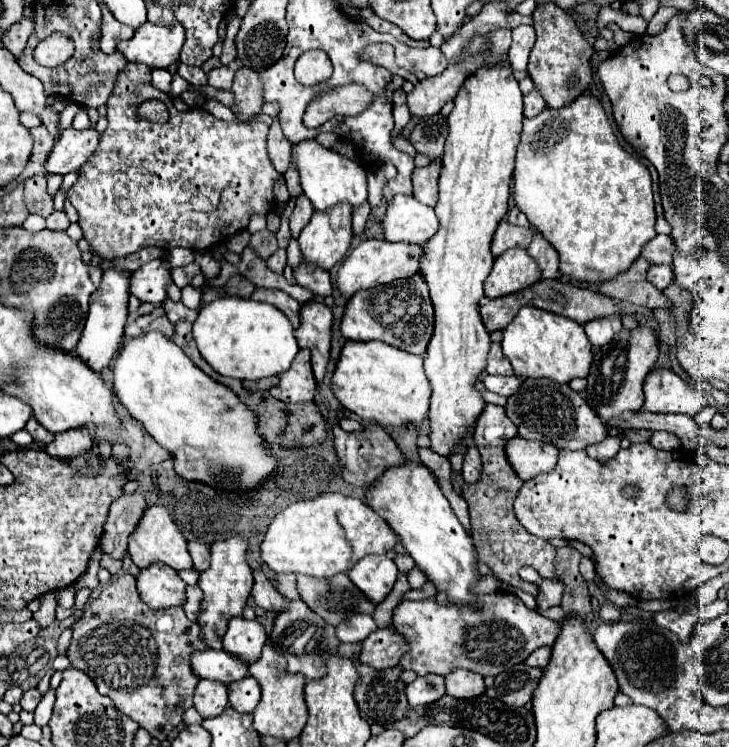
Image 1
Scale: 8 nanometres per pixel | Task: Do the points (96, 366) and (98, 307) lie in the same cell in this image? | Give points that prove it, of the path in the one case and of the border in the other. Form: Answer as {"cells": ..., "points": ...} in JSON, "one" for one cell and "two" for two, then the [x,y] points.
{"cells":"one","points":[[97,337]]}

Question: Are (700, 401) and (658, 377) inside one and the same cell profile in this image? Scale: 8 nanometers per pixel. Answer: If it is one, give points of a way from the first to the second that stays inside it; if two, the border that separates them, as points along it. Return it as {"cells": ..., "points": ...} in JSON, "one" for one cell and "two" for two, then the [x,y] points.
{"cells":"one","points":[[658,392]]}

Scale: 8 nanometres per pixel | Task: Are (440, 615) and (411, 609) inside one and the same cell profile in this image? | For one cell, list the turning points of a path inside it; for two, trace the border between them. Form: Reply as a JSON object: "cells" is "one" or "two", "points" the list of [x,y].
{"cells":"one","points":[[430,624],[413,611]]}

